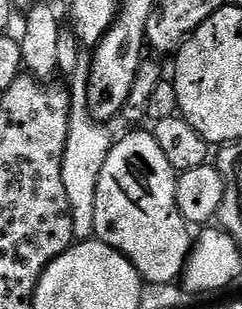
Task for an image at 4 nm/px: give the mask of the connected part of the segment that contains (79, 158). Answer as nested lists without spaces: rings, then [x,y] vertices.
[[[80,62],[74,76],[69,80],[71,94],[71,121],[69,138],[65,142],[65,154],[61,162],[61,182],[65,182],[65,194],[69,197],[69,210],[73,218],[73,234],[76,241],[92,239],[95,236],[95,211],[97,210],[97,182],[101,178],[101,166],[109,158],[113,143],[108,125],[99,124],[87,115],[87,74],[89,68]]]

